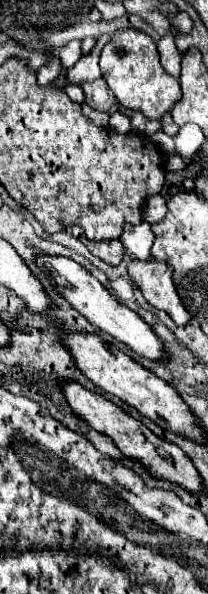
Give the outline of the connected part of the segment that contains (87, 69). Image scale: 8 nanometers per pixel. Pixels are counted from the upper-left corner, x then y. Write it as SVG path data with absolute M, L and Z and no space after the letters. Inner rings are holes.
M103 34L101 38L97 38L95 48L91 50L91 54L81 56L81 60L67 70L67 78L71 84L79 84L81 80L95 80L101 78L101 68L99 68L99 54L103 50L103 46L111 40L109 34Z

